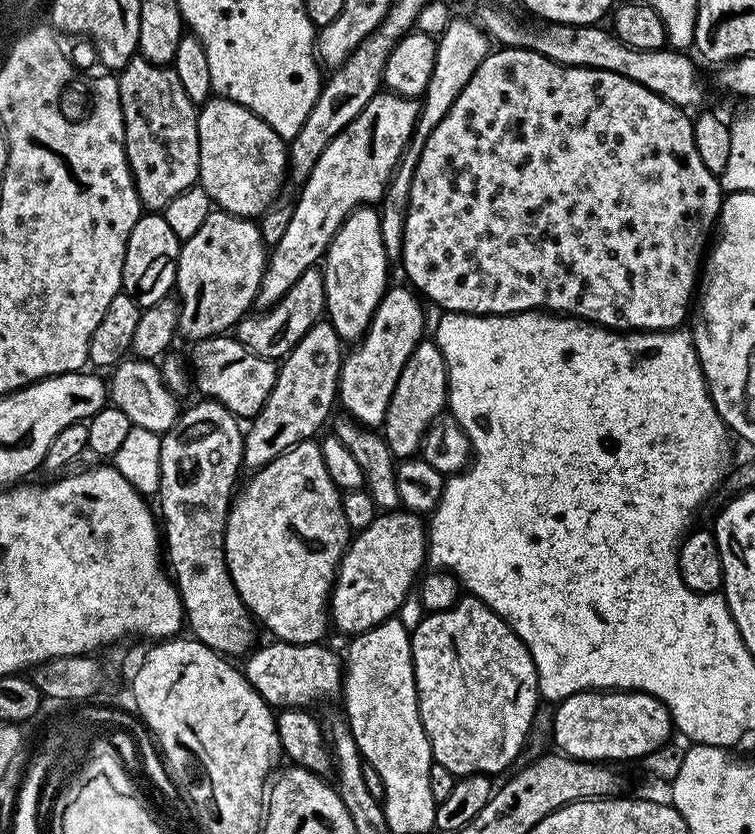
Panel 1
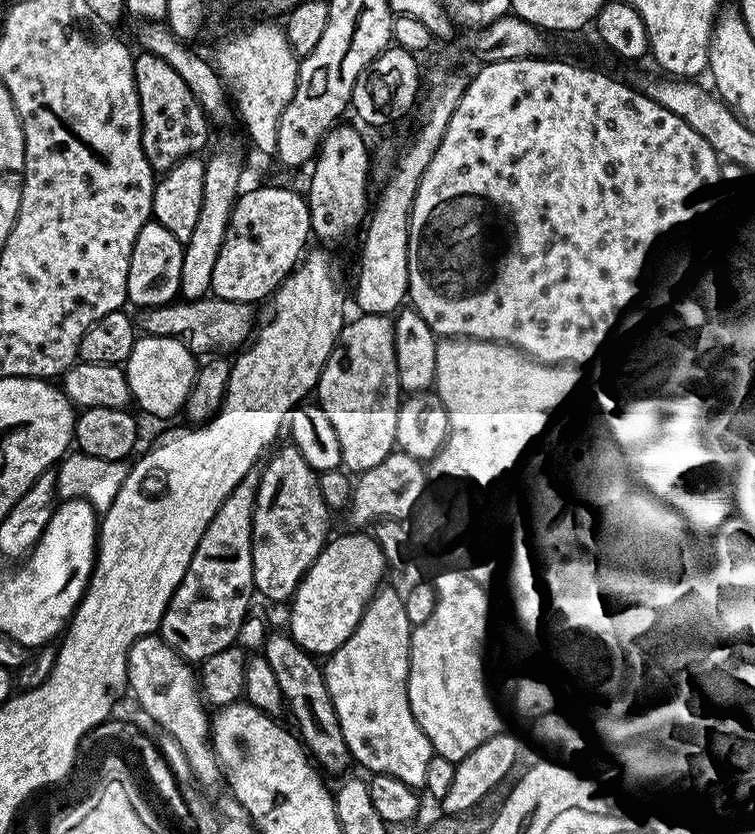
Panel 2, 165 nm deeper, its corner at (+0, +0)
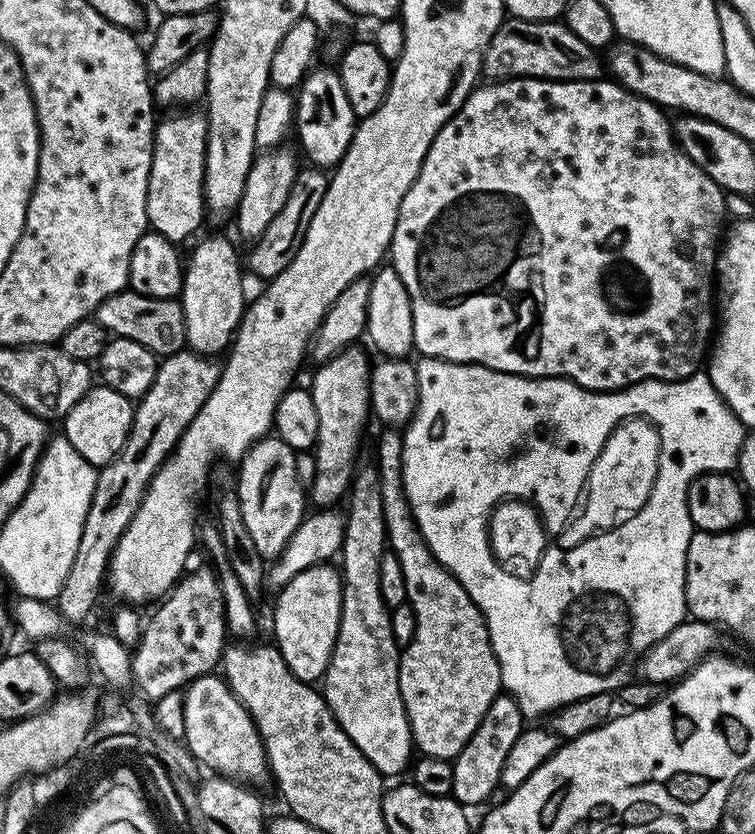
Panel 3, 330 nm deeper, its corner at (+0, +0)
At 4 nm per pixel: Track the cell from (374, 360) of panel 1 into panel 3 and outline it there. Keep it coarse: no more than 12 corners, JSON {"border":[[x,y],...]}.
{"border":[[349,346],[310,383],[310,500],[349,491],[368,418],[368,356]]}

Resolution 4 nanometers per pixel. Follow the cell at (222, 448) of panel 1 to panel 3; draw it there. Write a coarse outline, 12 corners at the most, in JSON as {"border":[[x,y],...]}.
{"border":[[195,241],[179,301],[184,343],[216,358],[244,318],[242,256]]}

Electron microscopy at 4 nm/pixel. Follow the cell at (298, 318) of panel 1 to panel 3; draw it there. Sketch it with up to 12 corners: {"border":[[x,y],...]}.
{"border":[[125,290],[96,307],[113,337],[172,356],[185,347],[179,299]]}

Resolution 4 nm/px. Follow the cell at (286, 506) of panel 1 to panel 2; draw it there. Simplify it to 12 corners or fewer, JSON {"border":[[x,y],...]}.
{"border":[[295,446],[262,468],[255,591],[284,600],[329,539],[317,472]]}

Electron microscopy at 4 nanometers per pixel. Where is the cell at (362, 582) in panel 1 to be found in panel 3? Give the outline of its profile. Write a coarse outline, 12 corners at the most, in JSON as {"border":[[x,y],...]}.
{"border":[[327,563],[275,593],[274,644],[319,681],[340,629],[341,573]]}

